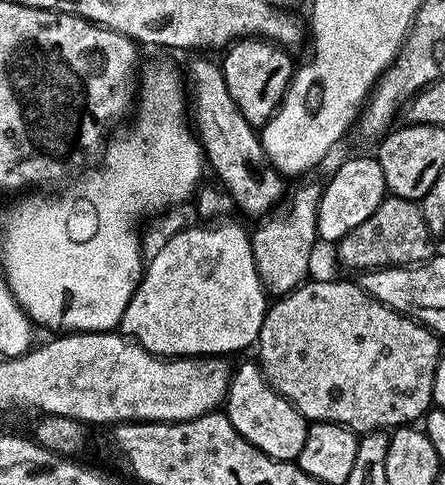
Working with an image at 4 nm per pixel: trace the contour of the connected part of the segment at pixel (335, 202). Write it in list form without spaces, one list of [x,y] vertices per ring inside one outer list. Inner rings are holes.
[[[379,158],[352,159],[344,163],[336,171],[336,176],[329,181],[328,187],[323,188],[320,196],[320,208],[318,209],[318,233],[323,242],[338,245],[358,225],[366,225],[374,213],[389,198],[390,192],[386,185],[386,173],[382,173],[382,165]]]

